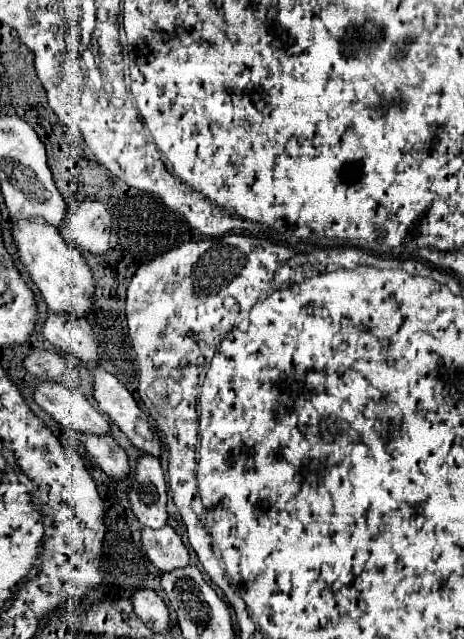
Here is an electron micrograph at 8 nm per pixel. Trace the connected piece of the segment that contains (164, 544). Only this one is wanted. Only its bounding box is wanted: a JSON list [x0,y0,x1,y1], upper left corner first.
[143,526,191,572]

